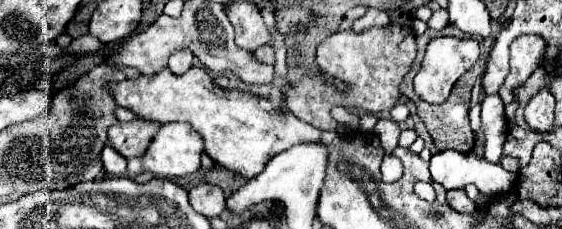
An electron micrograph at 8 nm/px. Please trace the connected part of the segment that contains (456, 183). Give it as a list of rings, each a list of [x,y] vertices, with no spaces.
[[[444,150],[444,152],[434,154],[432,160],[430,160],[430,174],[432,174],[434,182],[444,186],[444,190],[456,190],[456,188],[464,188],[466,184],[474,184],[482,192],[476,198],[478,206],[484,206],[484,202],[488,202],[488,196],[500,194],[500,190],[508,190],[508,186],[514,186],[514,182],[516,182],[516,174],[506,172],[502,166],[490,164],[482,158],[478,160],[474,152],[462,154],[462,152],[456,152],[456,150]]]

